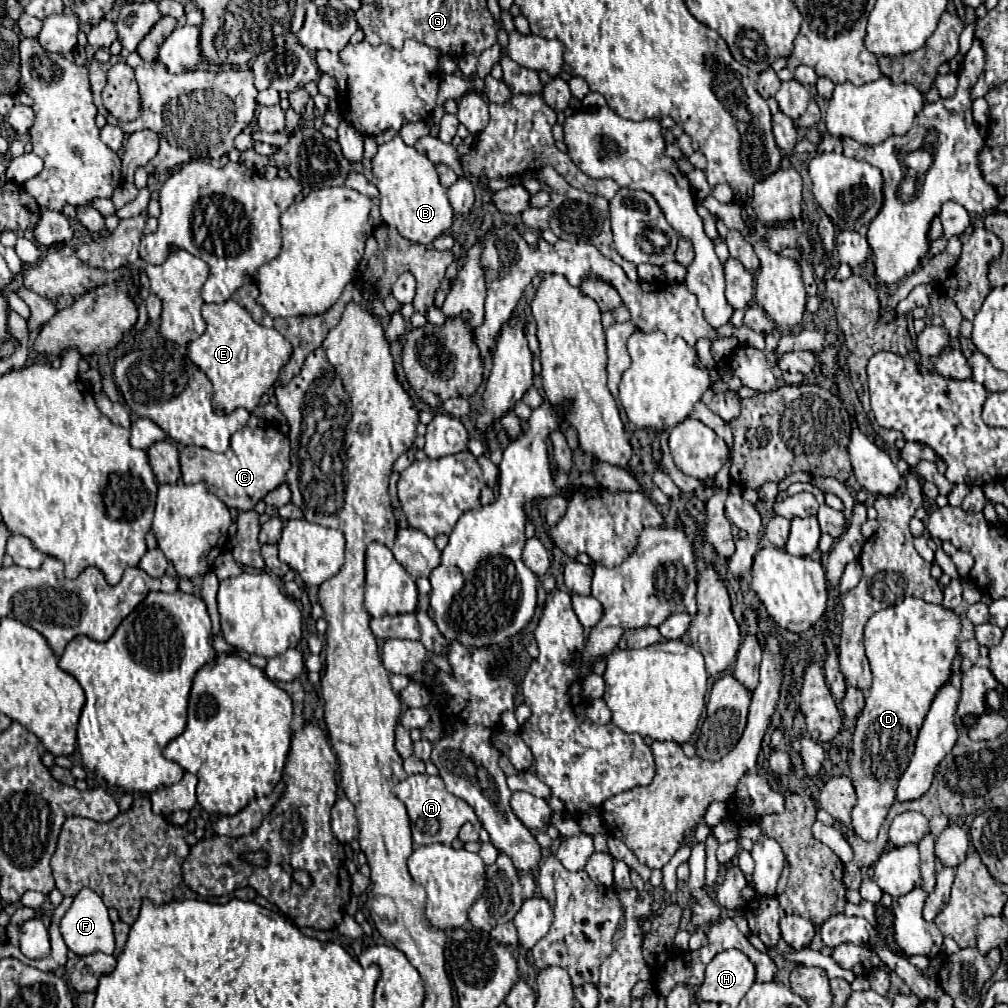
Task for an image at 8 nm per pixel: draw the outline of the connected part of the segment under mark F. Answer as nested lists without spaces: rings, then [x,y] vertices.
[[[84,888],[76,894],[70,910],[60,920],[60,932],[66,946],[78,956],[88,956],[92,952],[104,952],[104,954],[114,952],[114,934],[112,934],[112,922],[108,918],[108,908],[104,906],[102,898],[90,888]]]

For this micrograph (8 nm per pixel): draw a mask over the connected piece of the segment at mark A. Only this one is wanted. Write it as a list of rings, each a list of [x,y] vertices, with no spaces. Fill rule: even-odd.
[[[412,774],[406,780],[398,782],[394,786],[394,794],[398,796],[398,800],[404,802],[408,816],[410,816],[410,824],[412,824],[412,838],[414,844],[422,846],[422,844],[450,844],[460,828],[464,826],[464,822],[472,822],[474,828],[478,828],[480,834],[480,842],[490,842],[490,834],[482,828],[476,812],[462,800],[456,798],[454,794],[450,794],[444,788],[444,782],[440,776],[428,776],[428,774]]]

